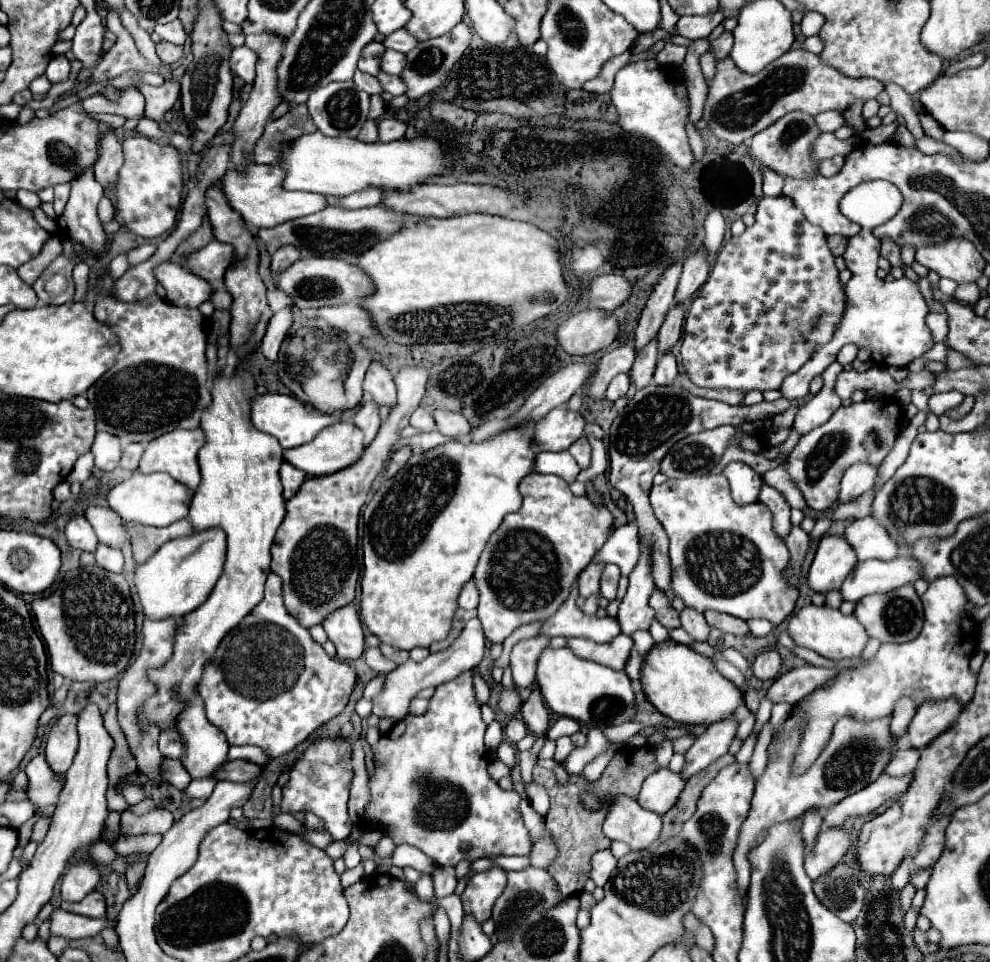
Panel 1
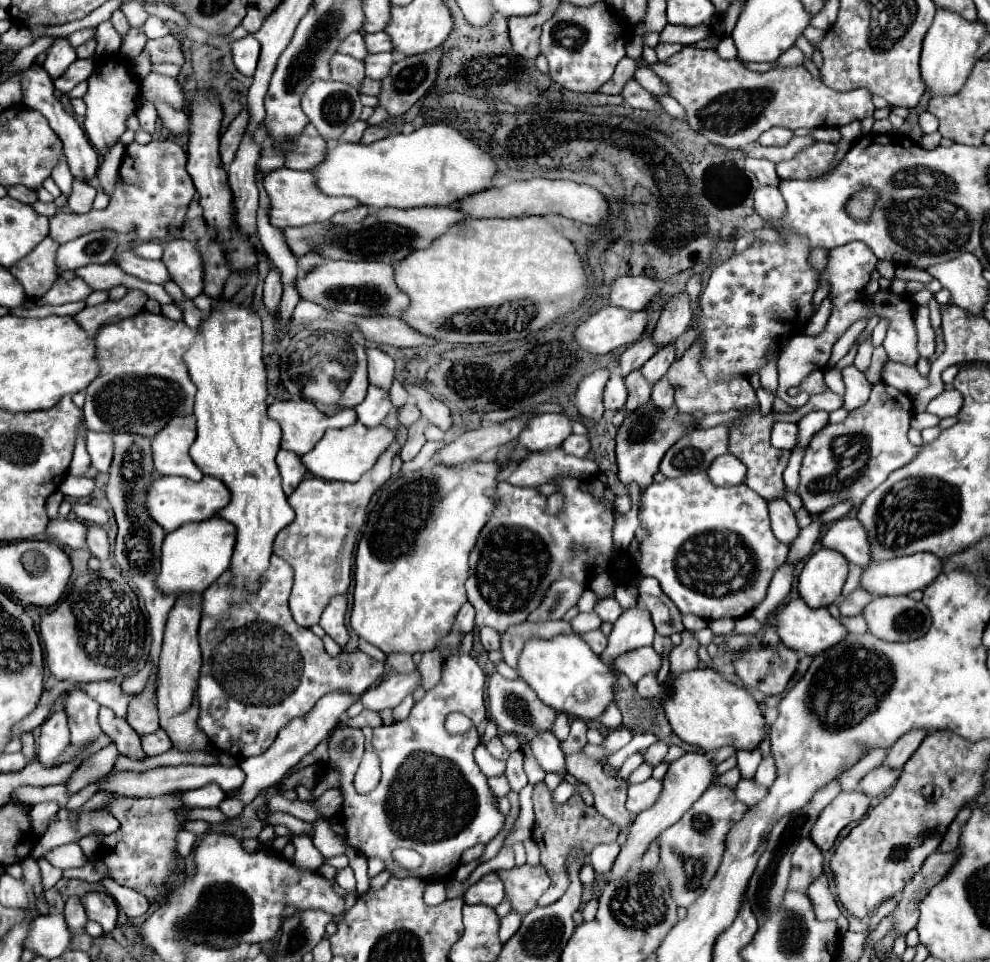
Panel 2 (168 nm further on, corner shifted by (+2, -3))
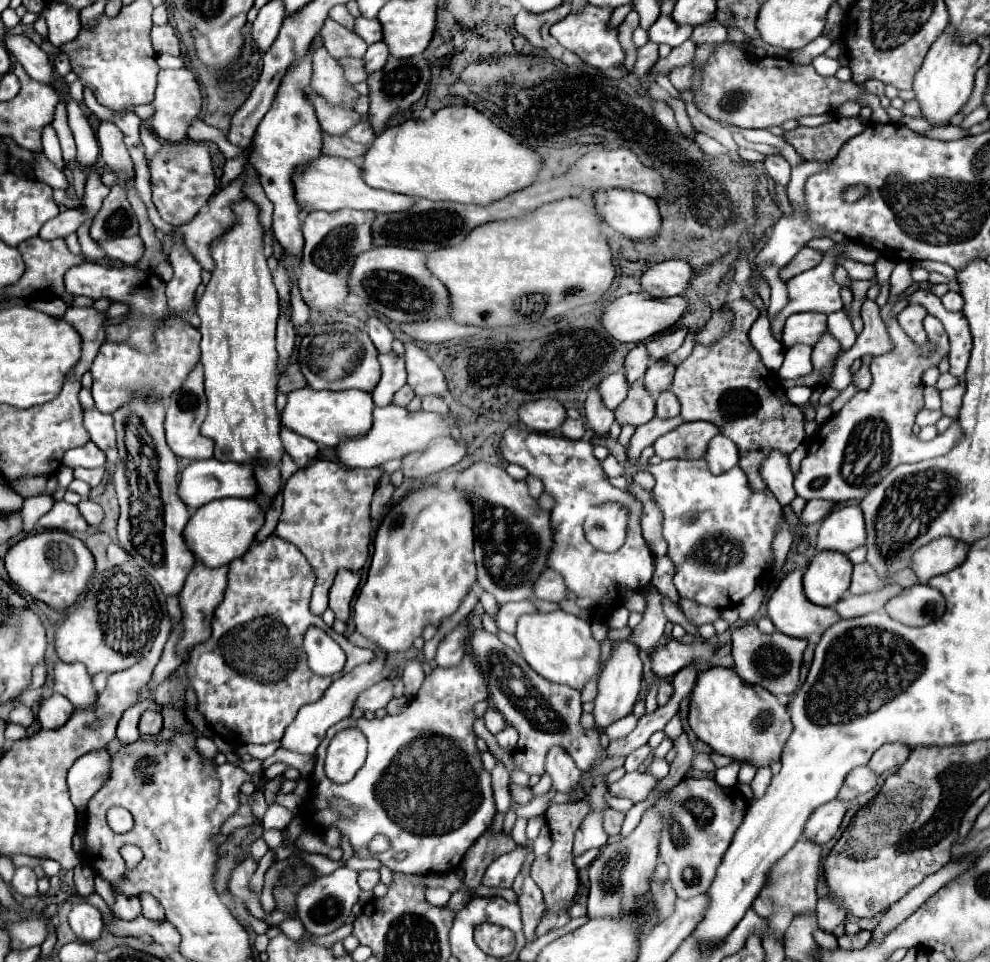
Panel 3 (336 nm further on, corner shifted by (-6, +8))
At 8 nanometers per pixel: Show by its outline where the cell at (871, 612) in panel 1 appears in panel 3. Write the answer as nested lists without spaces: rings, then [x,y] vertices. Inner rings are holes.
[[[915,584],[887,600],[885,612],[905,626],[927,626],[943,616],[945,600],[935,588],[927,584]]]

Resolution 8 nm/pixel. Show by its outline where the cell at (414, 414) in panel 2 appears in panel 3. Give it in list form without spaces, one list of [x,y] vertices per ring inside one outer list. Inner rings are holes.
[[[405,384],[405,386],[395,394],[393,404],[397,404],[397,406],[407,406],[413,398],[415,398],[415,392],[409,388],[409,384]]]

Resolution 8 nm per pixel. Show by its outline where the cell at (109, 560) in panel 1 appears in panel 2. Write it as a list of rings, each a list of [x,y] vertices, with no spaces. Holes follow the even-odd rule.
[[[87,525],[87,549],[101,561],[109,559],[109,539],[103,527]]]

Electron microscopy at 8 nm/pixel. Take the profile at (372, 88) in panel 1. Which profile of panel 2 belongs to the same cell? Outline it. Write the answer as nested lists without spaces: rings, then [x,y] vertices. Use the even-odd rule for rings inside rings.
[[[333,55],[331,59],[331,79],[333,81],[343,81],[349,83],[351,87],[359,87],[361,79],[365,77],[365,67],[363,61],[349,57],[349,55]]]

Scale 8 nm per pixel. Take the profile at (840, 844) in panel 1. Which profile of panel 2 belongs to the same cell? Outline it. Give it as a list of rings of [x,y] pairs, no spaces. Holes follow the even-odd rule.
[[[821,875],[815,883],[811,883],[807,895],[809,895],[811,903],[813,903],[813,911],[815,911],[815,917],[819,921],[837,921],[841,911],[839,911],[839,907],[835,903],[835,897],[829,891],[825,875]]]

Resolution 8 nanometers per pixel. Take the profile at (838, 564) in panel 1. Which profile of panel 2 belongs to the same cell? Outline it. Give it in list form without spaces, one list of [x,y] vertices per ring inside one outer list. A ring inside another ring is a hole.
[[[819,549],[807,559],[799,575],[799,595],[813,609],[837,603],[847,579],[847,569],[849,563],[841,553]]]

